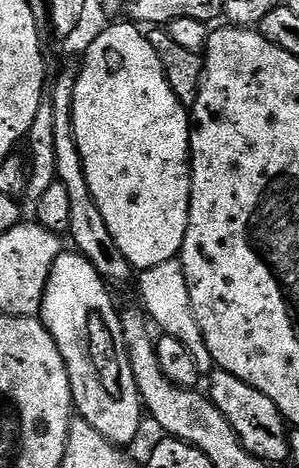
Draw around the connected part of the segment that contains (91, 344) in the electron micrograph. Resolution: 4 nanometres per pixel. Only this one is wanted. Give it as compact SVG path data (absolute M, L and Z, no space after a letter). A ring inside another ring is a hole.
M62 251L50 271L42 320L66 363L79 420L90 423L110 444L128 447L140 433L142 398L120 322L121 310L112 302L104 274L78 251L71 252Z

